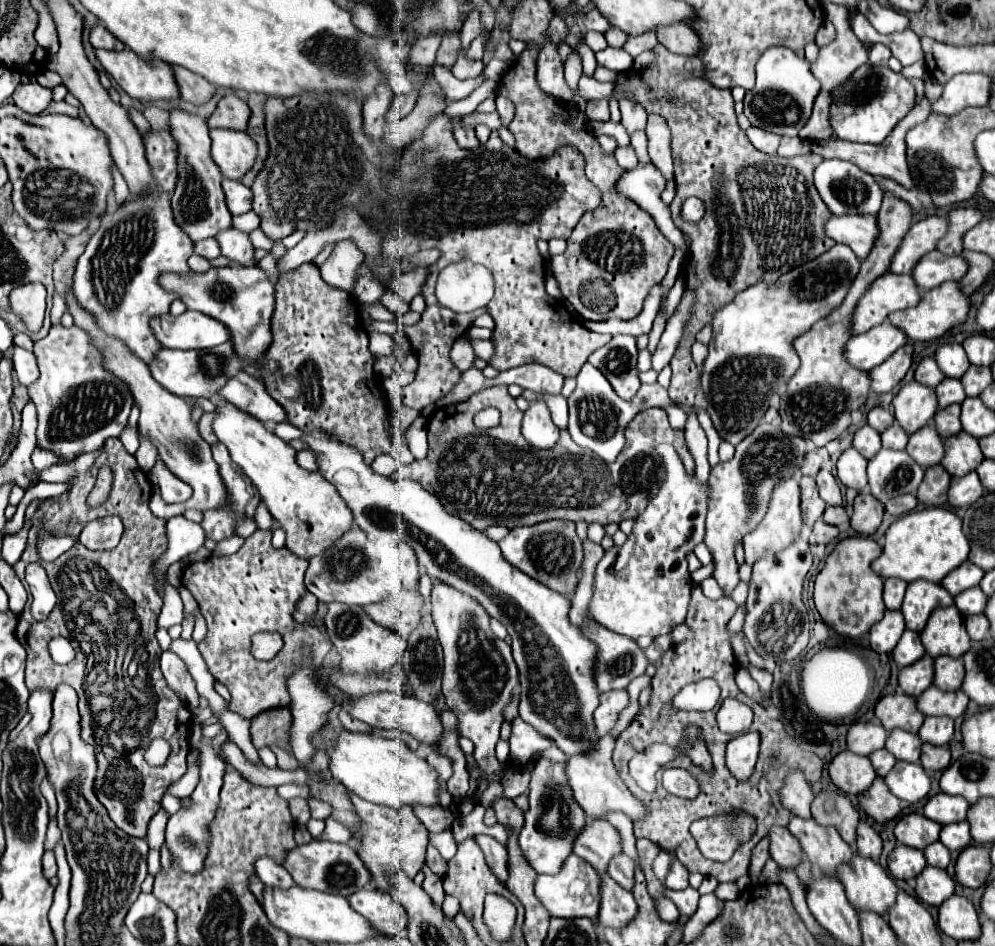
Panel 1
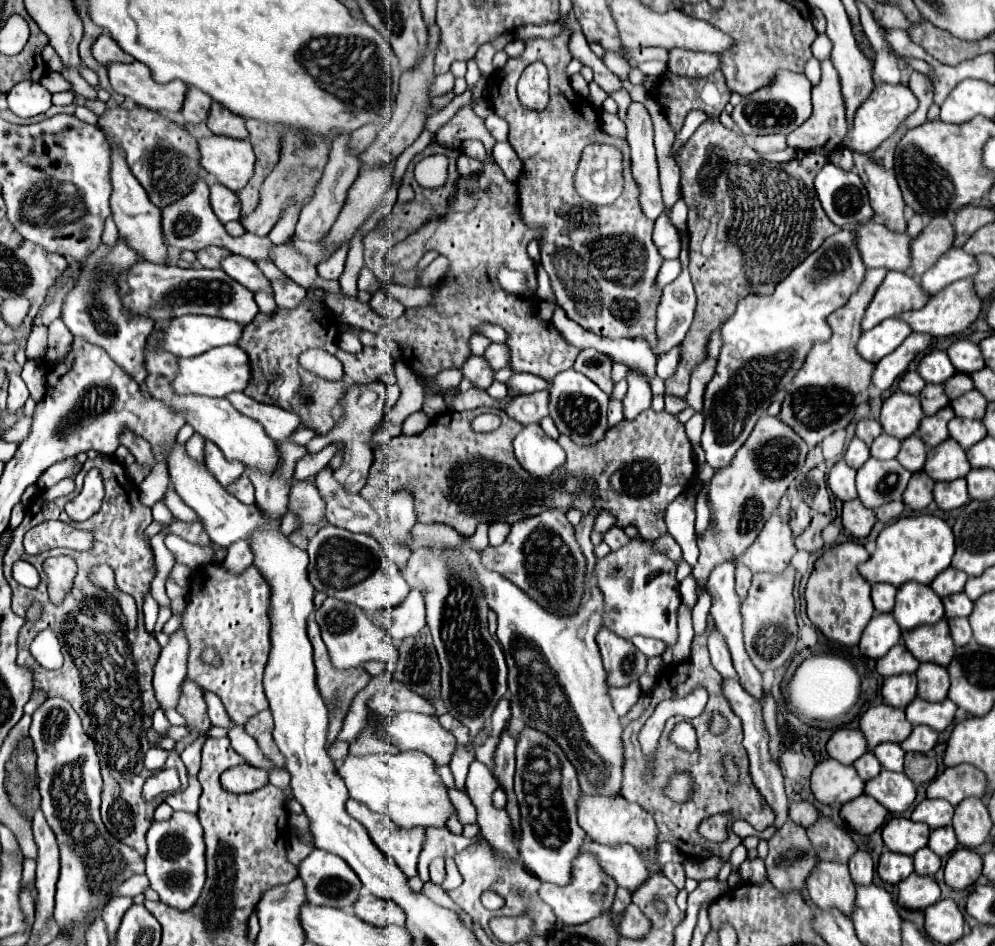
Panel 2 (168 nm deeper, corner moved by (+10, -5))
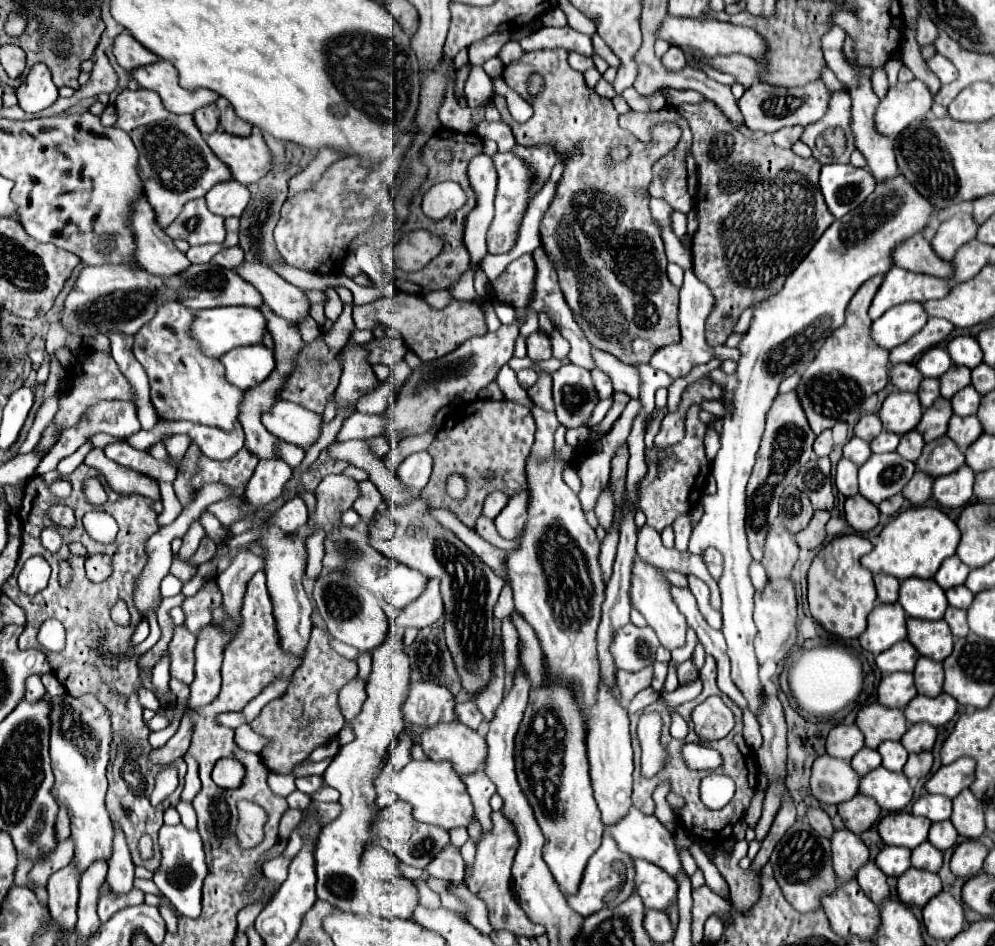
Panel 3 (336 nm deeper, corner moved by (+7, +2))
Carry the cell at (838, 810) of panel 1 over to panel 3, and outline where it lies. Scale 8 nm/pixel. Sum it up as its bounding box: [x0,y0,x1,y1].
[831,829,869,881]

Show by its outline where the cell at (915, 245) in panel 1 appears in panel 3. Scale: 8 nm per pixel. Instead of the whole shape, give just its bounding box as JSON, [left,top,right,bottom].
[931,213,979,261]

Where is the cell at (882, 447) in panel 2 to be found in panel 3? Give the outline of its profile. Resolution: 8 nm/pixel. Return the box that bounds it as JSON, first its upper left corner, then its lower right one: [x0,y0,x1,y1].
[871,431,899,453]

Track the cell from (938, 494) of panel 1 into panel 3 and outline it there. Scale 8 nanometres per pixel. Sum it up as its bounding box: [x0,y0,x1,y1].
[903,471,933,505]

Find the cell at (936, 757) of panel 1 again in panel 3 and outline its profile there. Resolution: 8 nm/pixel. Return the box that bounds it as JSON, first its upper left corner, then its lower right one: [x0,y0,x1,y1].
[903,751,933,777]

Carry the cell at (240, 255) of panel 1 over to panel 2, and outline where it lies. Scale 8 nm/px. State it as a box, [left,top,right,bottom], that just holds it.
[220,254,270,292]

